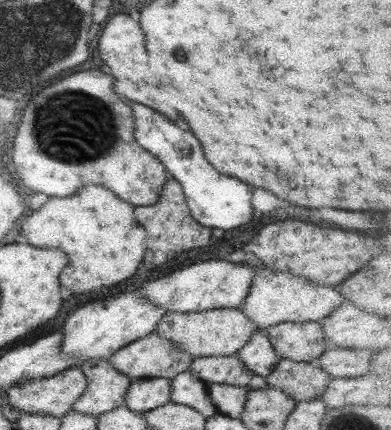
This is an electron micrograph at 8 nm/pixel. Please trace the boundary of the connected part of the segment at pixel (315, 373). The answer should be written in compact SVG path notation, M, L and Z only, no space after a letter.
M282 358L265 376L266 386L281 390L296 403L319 398L332 379L315 362L303 363Z

